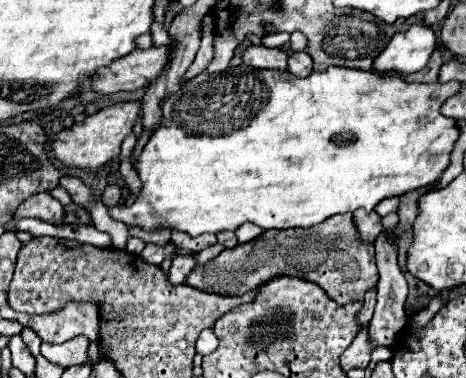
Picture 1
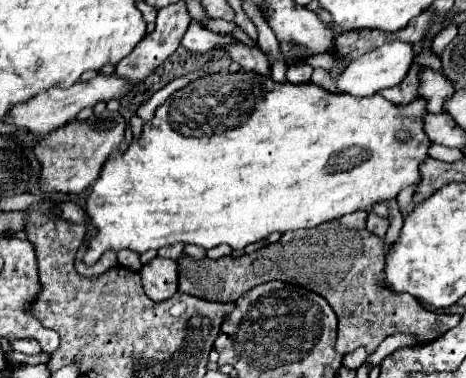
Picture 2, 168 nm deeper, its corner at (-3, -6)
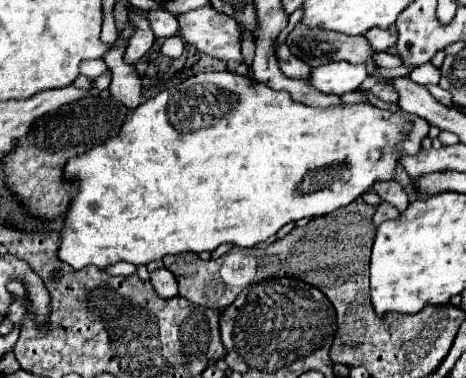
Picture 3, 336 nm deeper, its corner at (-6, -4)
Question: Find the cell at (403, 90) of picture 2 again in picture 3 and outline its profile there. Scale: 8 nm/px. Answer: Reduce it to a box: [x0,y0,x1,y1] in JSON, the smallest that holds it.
[371,82,397,102]

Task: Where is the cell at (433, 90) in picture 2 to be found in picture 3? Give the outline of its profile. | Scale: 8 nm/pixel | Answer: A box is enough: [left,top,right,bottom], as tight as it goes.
[409,62,439,86]

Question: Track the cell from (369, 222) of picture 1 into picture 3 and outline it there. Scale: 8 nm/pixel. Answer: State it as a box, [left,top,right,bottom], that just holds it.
[373,202,401,226]

